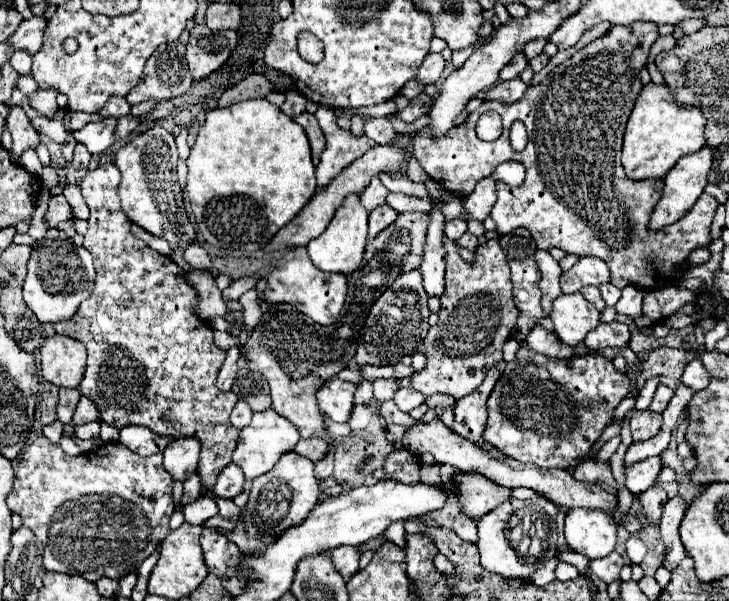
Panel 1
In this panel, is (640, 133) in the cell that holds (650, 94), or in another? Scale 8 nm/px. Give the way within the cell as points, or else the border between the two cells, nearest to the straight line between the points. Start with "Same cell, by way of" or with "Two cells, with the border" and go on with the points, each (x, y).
Same cell, by way of (652, 114)

